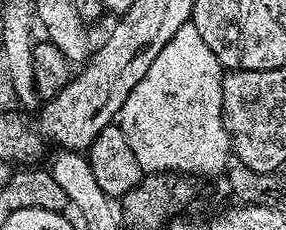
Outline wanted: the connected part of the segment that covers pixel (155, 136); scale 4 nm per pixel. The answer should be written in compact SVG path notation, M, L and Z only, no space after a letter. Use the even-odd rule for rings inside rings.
M188 22L165 42L165 50L157 54L153 66L137 86L133 86L133 94L125 98L125 106L117 117L125 138L129 138L129 146L137 162L148 172L186 172L189 176L204 178L215 176L227 167L227 160L232 156L231 135L223 125L223 77L225 69L220 64L217 54L209 46L205 46L205 38L197 34L197 26Z

